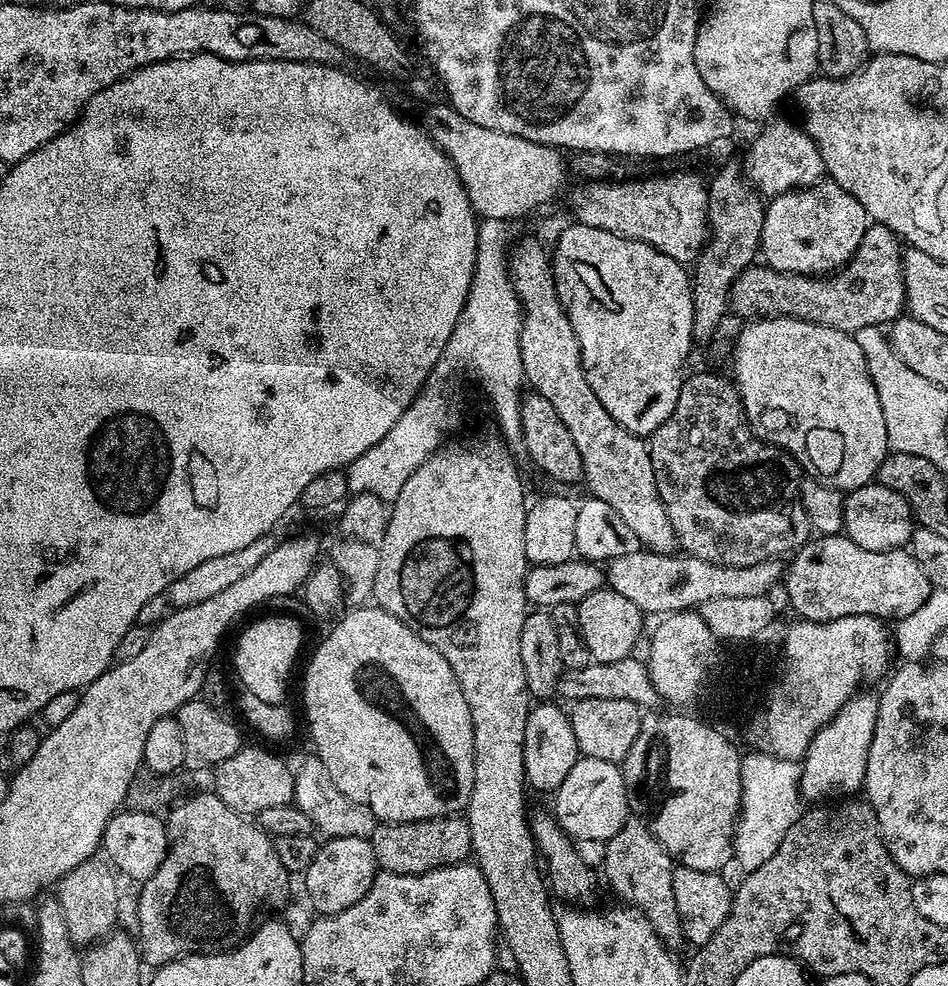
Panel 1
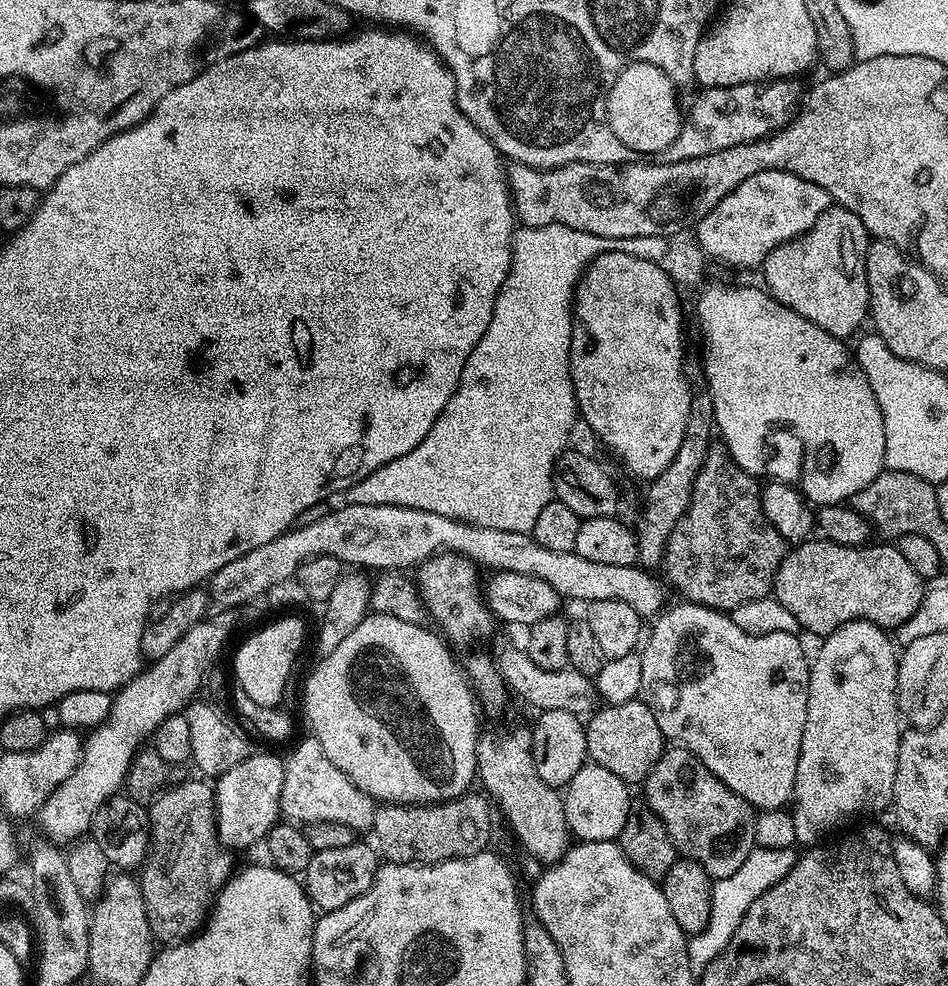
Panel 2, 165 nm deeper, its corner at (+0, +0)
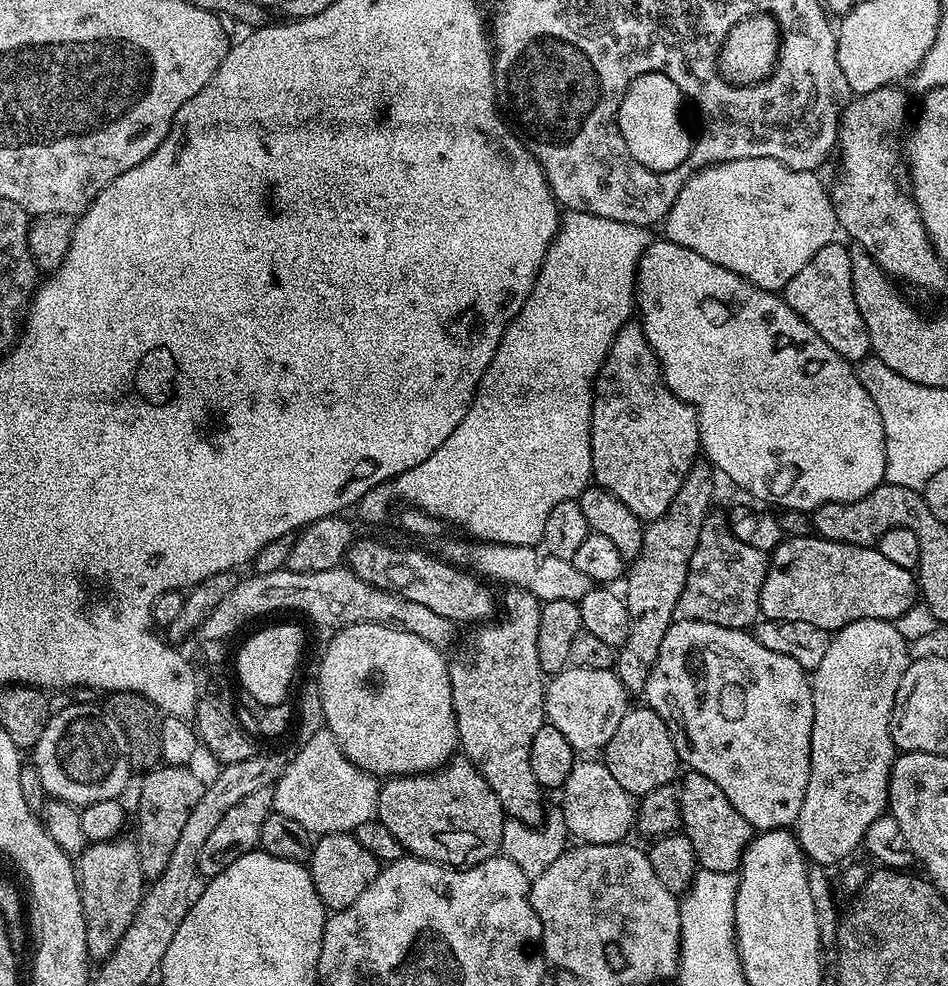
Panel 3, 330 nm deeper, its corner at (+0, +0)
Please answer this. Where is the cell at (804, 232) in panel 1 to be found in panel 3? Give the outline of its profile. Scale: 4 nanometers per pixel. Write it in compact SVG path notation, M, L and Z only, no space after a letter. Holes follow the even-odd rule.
M833 242L822 246L794 278L782 289L784 301L800 315L826 342L834 346L842 358L859 362L872 351L870 334L862 314L858 314L858 302L854 302L854 286L850 278L850 248L847 243Z

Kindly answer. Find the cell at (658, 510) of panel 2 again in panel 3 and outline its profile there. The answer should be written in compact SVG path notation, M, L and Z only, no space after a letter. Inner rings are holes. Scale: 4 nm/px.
M693 464L678 494L674 494L674 502L670 502L666 514L645 527L642 550L627 569L628 585L622 588L622 595L628 608L628 633L626 642L616 653L614 671L630 694L643 693L650 678L650 670L658 658L662 638L674 622L678 598L686 586L690 558L698 546L698 534L702 534L702 522L706 522L710 515L711 508L708 507L716 492L715 478L711 464Z

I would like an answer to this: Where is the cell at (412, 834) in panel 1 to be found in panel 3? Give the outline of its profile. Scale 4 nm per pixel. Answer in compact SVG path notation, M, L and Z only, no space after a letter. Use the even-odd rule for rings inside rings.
M453 758L433 772L417 772L414 776L385 779L380 784L376 816L384 823L386 830L390 830L394 838L398 838L405 853L457 870L472 868L500 852L502 826L506 819L502 802L498 802L498 794L490 790L490 782L482 778L482 774L467 758Z

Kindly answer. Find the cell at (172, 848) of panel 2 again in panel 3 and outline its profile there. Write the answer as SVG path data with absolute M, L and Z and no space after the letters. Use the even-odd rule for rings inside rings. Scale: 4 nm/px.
M170 764L143 773L144 781L140 784L138 847L145 877L155 878L162 874L166 862L170 862L174 842L178 842L178 834L182 834L182 826L186 826L186 818L190 818L190 810L194 810L194 806L198 806L198 798L202 798L205 781L200 781L192 770L188 766L179 768Z

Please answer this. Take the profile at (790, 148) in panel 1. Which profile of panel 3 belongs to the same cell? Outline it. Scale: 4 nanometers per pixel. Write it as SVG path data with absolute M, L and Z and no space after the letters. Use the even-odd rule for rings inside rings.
M774 158L727 160L724 164L694 172L668 211L667 239L694 250L694 254L702 254L702 258L730 270L754 286L779 293L790 278L794 278L794 274L798 274L798 270L822 250L822 246L833 243L835 236L832 235L838 232L832 197L818 177L816 172L799 172Z

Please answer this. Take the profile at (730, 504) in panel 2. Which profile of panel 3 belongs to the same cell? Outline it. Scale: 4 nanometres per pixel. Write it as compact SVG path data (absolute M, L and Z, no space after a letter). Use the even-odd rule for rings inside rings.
M710 514L706 522L702 522L702 534L698 534L698 546L690 558L686 586L678 598L675 619L751 629L761 619L760 595L769 559L769 553L738 539L725 517L723 520Z

